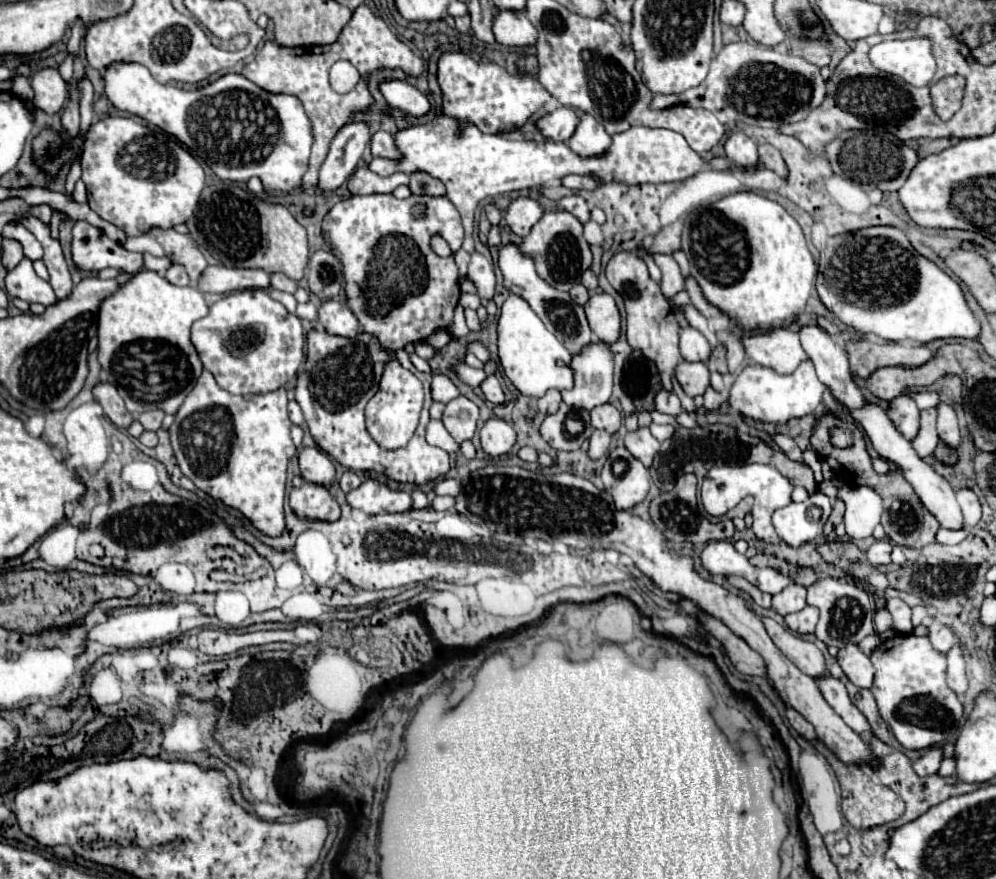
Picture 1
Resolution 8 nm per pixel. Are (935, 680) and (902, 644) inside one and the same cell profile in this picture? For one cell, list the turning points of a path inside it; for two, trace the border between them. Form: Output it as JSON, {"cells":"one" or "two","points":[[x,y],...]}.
{"cells":"one","points":[[921,666]]}

